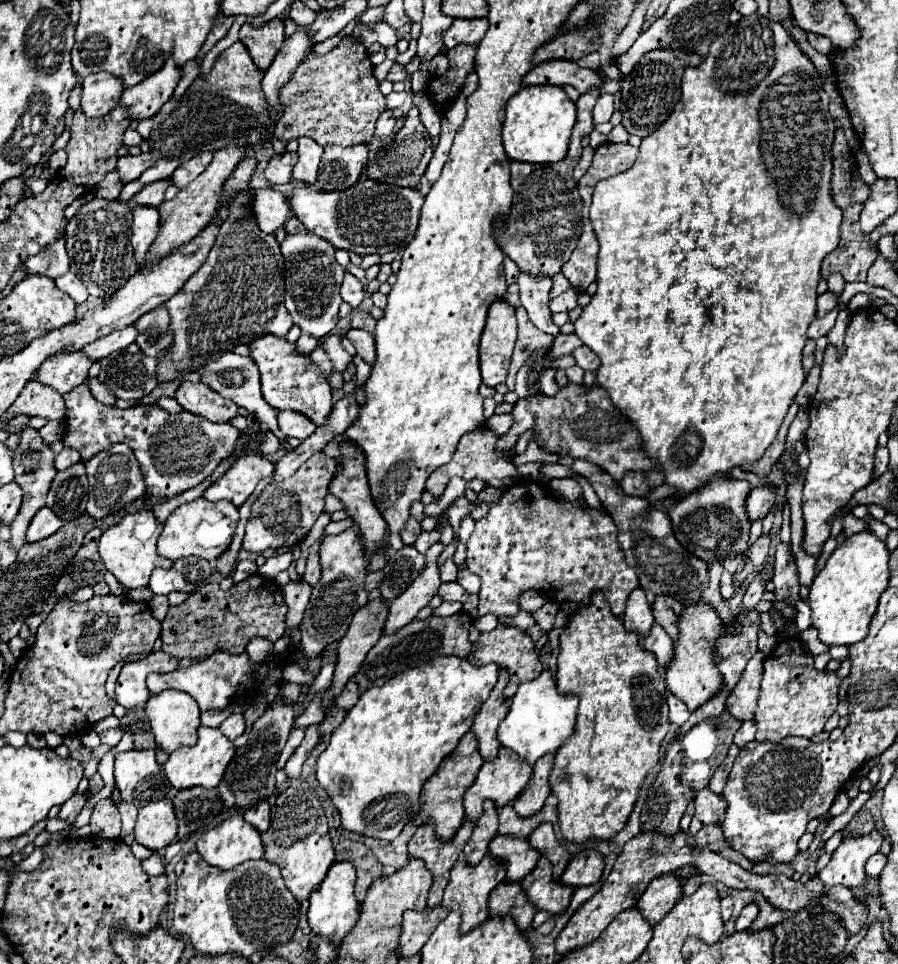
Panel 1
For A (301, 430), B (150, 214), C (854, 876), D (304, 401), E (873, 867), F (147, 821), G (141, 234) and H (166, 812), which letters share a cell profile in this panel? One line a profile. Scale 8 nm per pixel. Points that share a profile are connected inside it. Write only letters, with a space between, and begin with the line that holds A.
A
B G
C
D
E
F H

